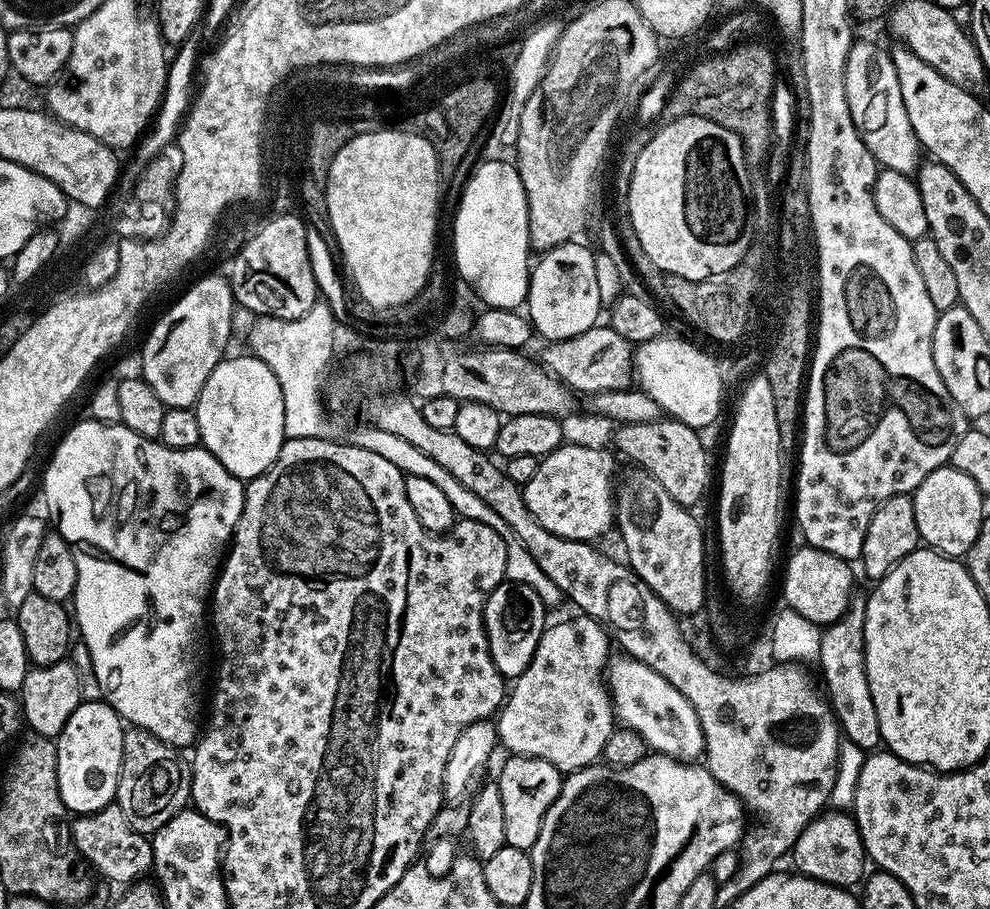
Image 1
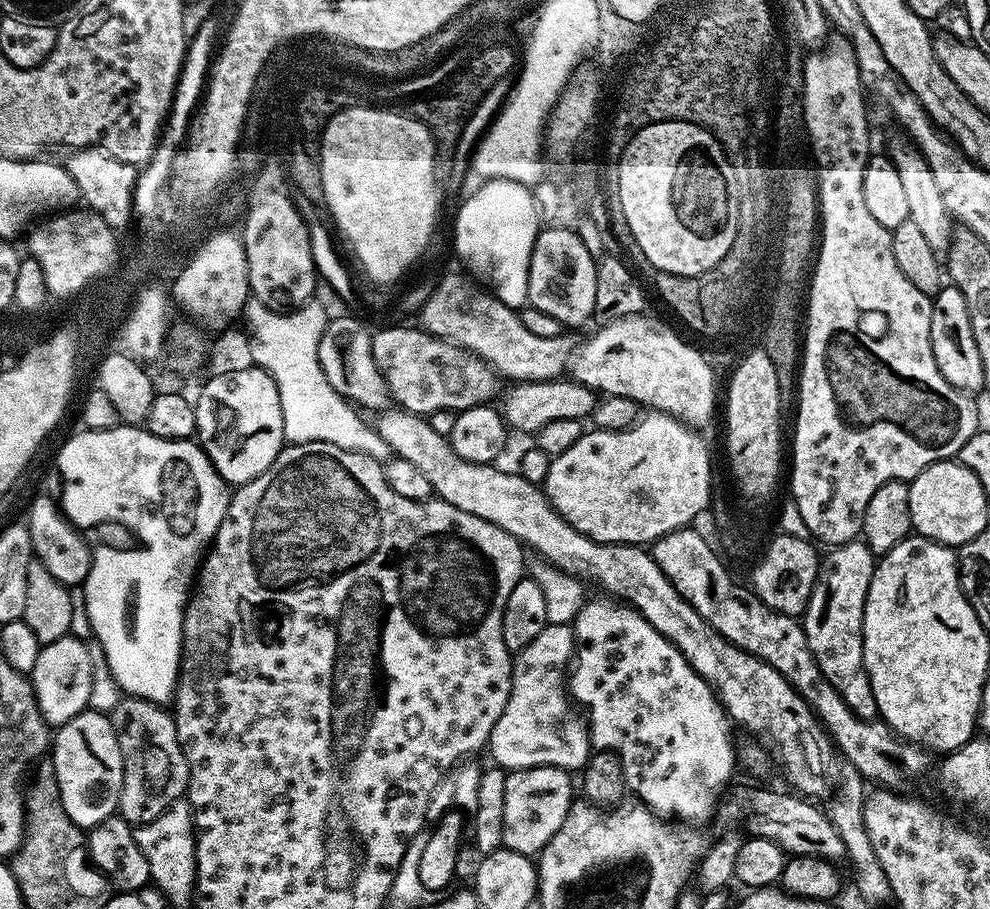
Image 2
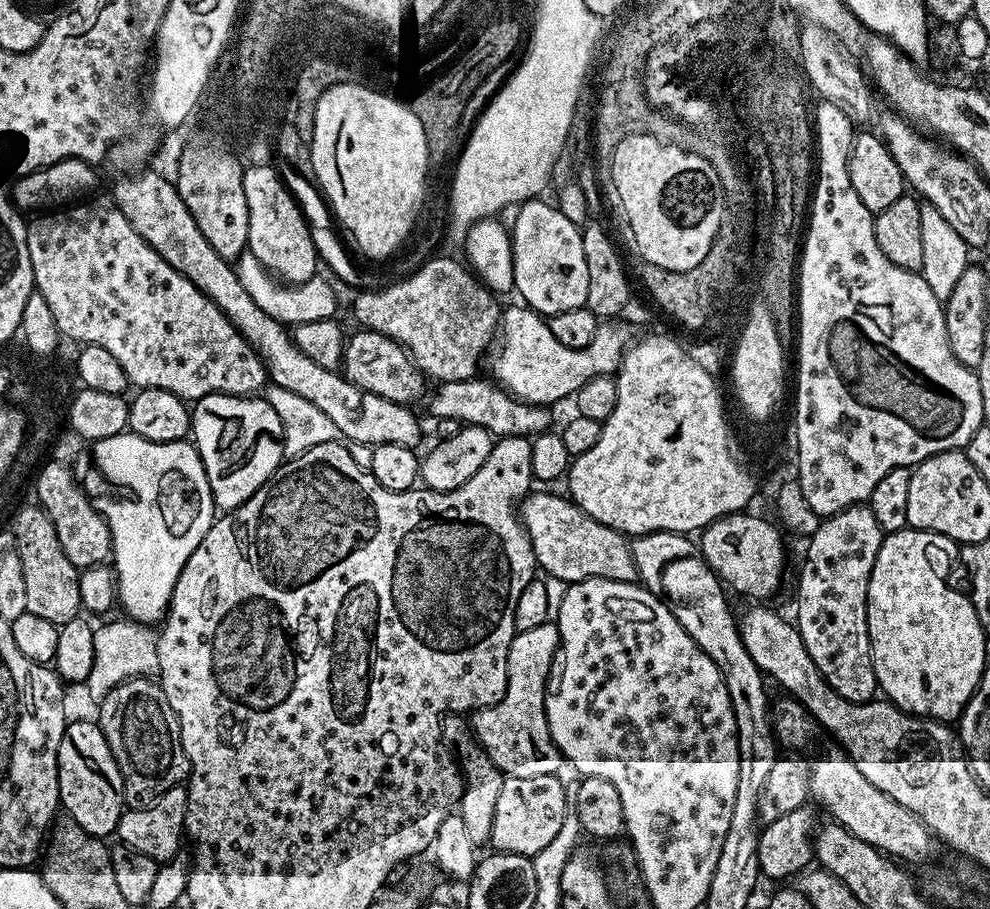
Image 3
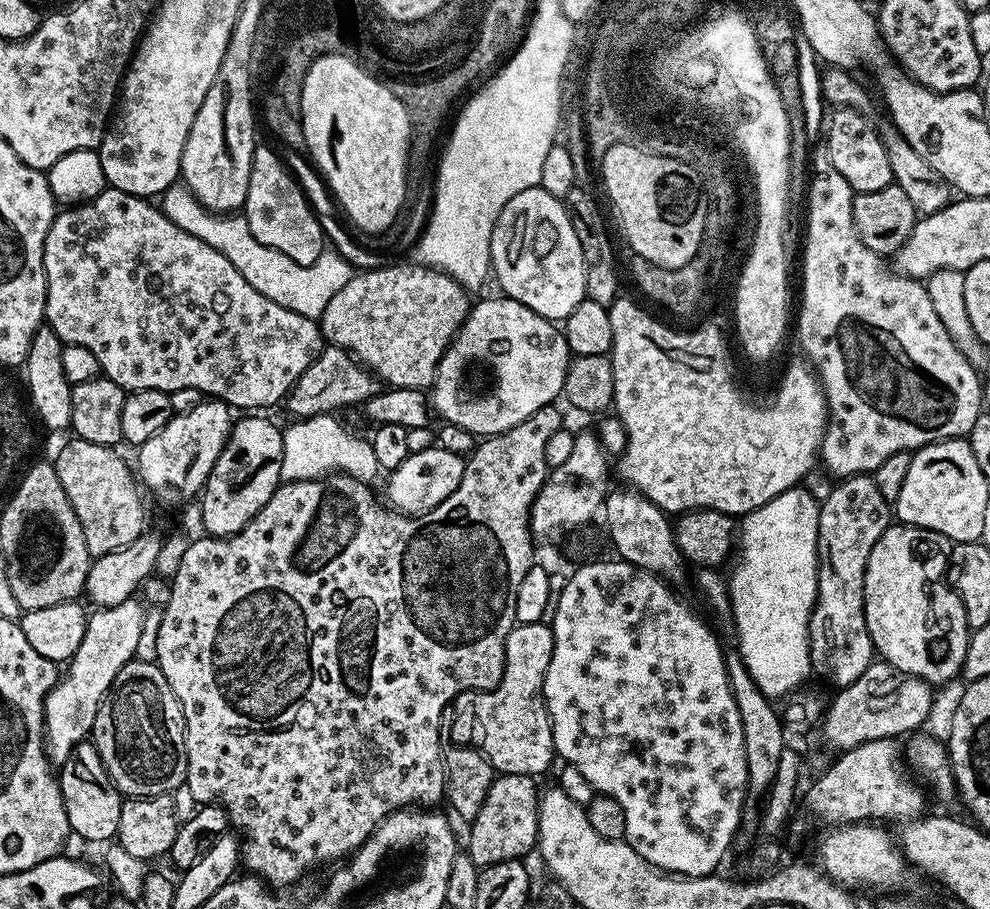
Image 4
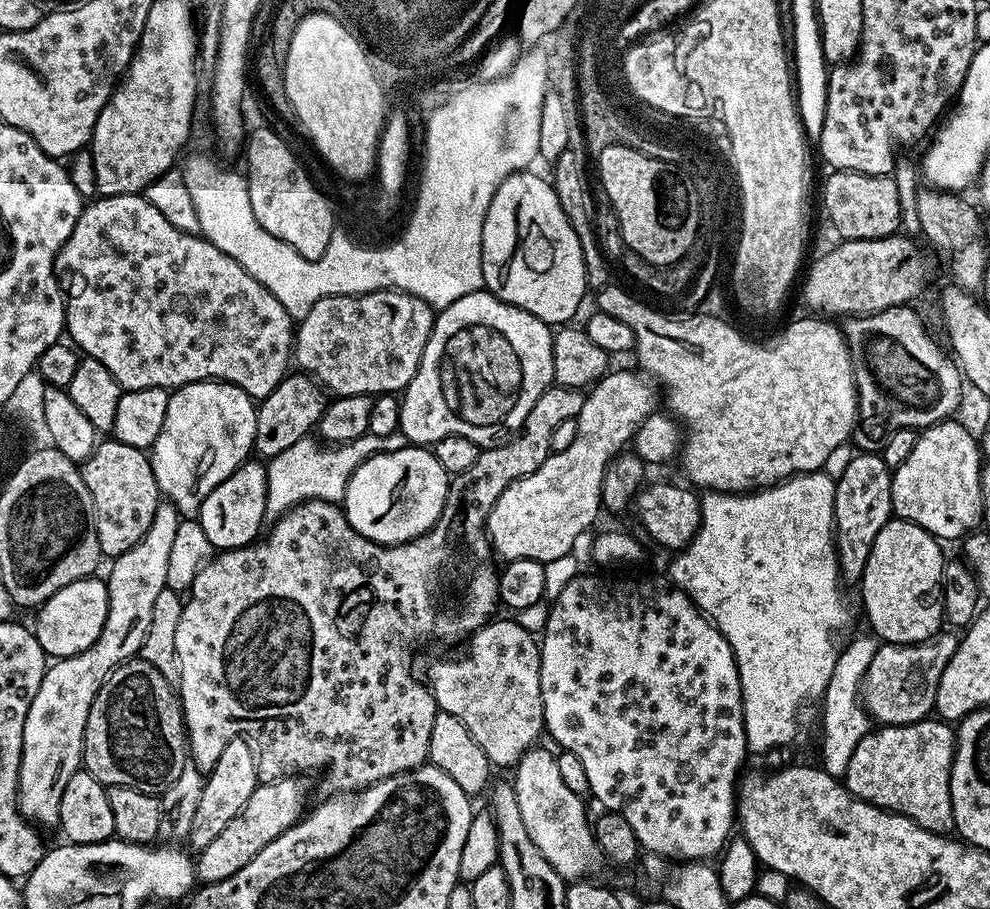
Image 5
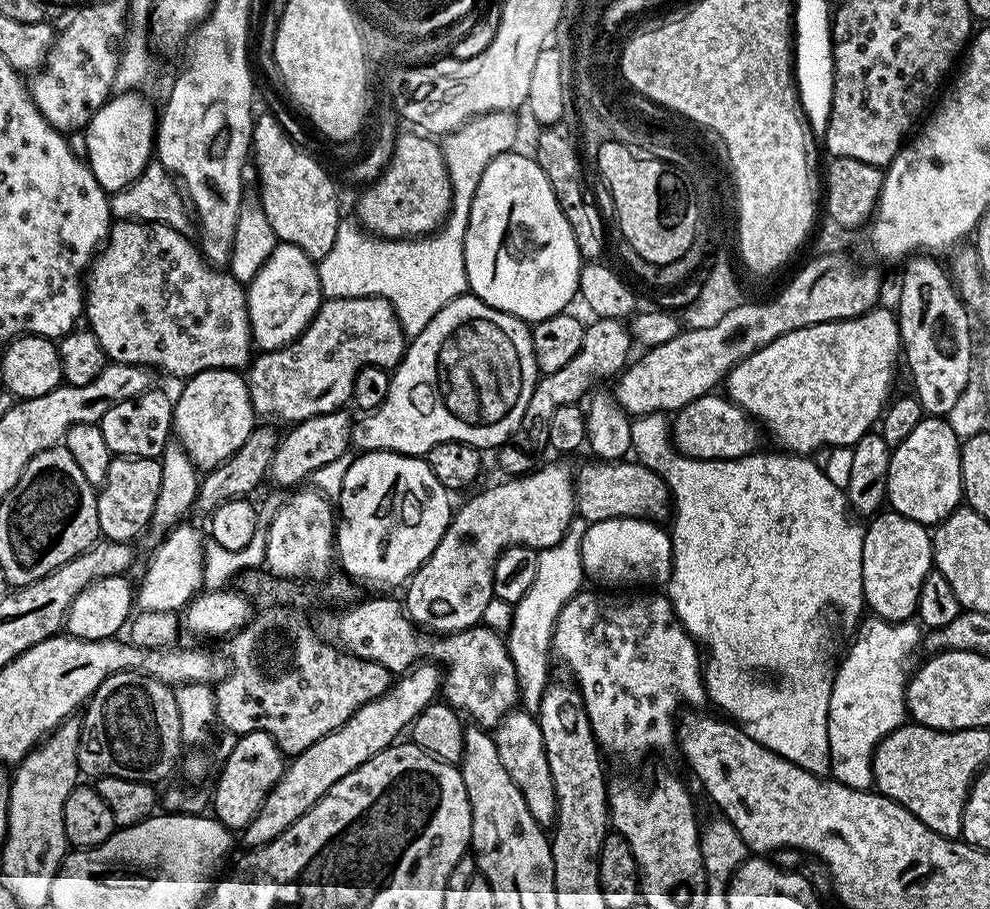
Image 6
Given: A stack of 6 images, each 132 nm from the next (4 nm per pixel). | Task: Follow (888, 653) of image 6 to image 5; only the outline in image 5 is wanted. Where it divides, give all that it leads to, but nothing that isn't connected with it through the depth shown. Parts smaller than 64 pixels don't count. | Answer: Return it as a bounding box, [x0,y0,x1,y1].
[820,635,878,777]

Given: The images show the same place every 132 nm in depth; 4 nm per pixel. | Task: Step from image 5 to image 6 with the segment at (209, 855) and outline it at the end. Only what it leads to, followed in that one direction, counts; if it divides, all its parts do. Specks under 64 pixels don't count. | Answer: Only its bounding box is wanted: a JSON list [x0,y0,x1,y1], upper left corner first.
[242,662,442,849]

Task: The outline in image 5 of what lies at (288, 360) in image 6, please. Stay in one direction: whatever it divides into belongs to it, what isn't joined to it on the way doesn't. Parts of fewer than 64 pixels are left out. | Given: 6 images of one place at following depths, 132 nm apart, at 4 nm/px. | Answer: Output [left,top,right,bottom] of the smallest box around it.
[294,290,434,397]

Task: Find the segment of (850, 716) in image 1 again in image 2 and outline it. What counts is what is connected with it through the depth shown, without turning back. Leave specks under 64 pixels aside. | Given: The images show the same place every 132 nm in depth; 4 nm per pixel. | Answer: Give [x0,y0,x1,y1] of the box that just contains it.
[802,538,877,720]

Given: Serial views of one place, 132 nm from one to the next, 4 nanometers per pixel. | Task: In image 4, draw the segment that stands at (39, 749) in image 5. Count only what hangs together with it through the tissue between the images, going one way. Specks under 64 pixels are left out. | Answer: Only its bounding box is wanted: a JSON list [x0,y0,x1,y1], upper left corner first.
[44,598,145,766]

